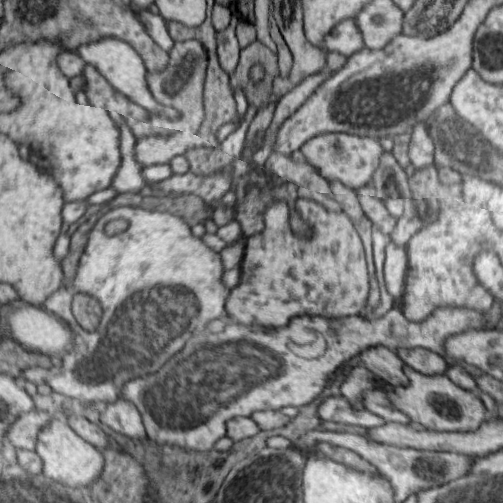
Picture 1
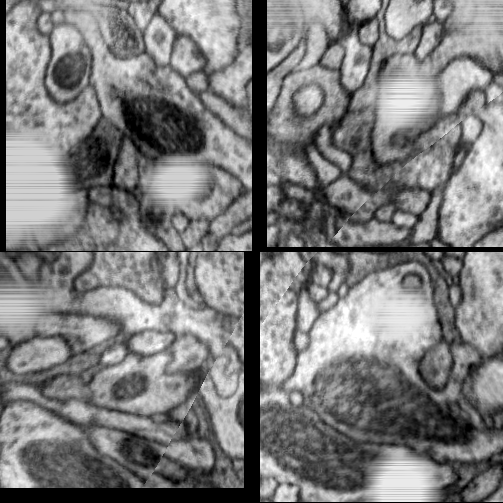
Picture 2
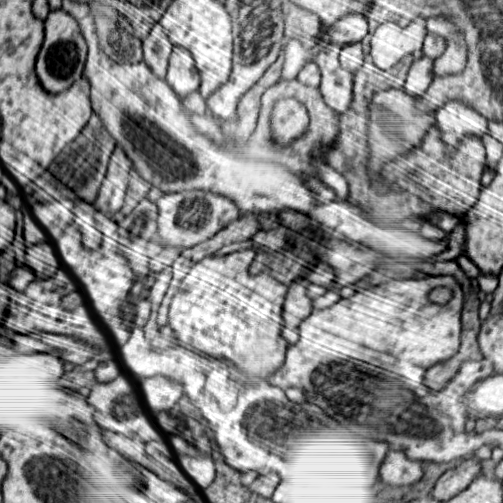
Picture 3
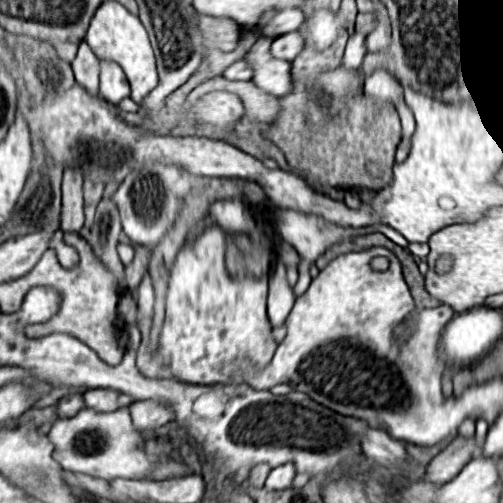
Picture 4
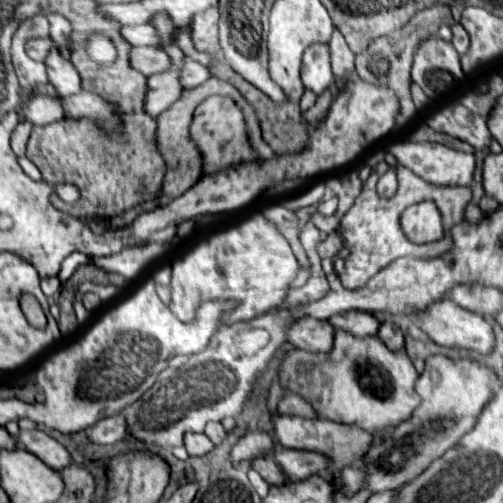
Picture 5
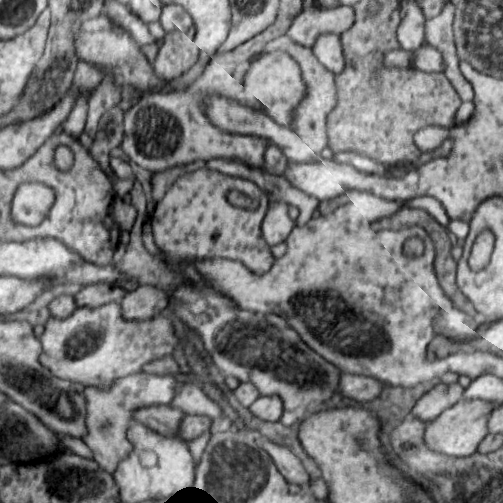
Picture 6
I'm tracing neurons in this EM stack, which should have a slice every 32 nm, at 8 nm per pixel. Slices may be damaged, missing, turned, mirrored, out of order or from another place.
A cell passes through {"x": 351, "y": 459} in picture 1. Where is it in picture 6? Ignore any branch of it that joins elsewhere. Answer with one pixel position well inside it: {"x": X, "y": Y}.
{"x": 192, "y": 427}

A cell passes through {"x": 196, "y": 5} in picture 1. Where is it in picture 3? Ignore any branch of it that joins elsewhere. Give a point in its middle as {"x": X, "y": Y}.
{"x": 389, "y": 44}

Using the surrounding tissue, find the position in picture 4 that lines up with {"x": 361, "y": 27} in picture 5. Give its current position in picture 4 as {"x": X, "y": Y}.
{"x": 58, "y": 36}

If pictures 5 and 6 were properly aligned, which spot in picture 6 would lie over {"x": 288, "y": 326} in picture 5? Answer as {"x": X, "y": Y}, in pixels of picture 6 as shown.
{"x": 160, "y": 298}

